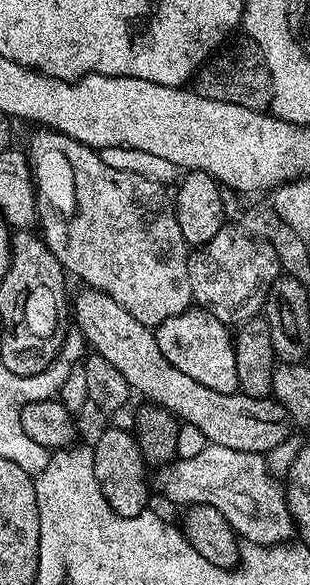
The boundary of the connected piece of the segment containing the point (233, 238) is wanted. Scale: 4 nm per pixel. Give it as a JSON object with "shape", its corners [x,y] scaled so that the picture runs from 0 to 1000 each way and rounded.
{"shape":[[[719,390],[671,410],[671,417],[629,426],[613,438],[606,472],[626,501],[623,515],[697,547],[732,554],[777,554],[823,542],[858,521],[858,499],[897,474],[903,456],[890,431],[858,414],[761,402]]]}

